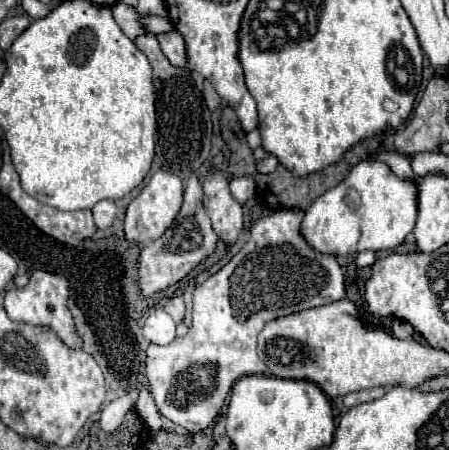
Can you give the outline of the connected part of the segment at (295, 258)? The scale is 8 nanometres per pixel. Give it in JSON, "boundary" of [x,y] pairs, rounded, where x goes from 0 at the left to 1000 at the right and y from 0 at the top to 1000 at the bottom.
{"boundary":[[[617,467],[572,489],[559,507],[559,529],[550,542],[483,609],[434,640],[430,720],[416,747],[390,751],[372,769],[336,764],[327,773],[327,840],[345,898],[363,924],[416,960],[457,956],[474,938],[474,929],[492,916],[523,844],[546,831],[590,831],[595,813],[572,791],[572,747],[586,733],[586,720],[768,662],[768,613],[751,587],[751,573],[710,564],[679,538],[666,520],[670,489],[670,467]]]}

